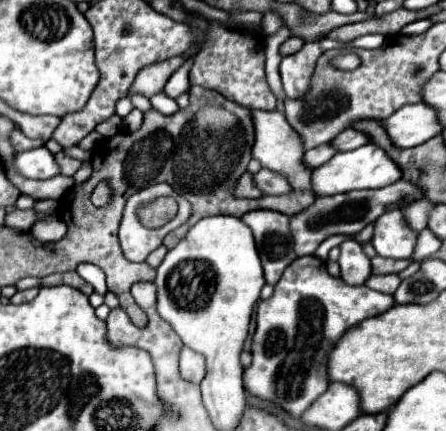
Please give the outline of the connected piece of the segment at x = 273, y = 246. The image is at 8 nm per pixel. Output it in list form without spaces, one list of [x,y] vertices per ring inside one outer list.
[[[253,210],[241,218],[255,236],[267,284],[277,284],[283,270],[297,258],[289,234],[289,216],[275,210]]]

